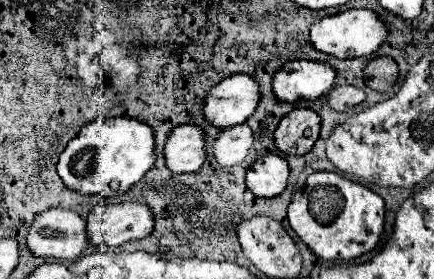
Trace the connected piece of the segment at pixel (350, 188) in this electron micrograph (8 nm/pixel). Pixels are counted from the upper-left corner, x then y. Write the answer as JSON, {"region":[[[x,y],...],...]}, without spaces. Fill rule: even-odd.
{"region":[[[314,172],[306,178],[306,186],[292,196],[288,222],[318,258],[352,260],[376,248],[384,230],[384,200],[336,172]]]}

